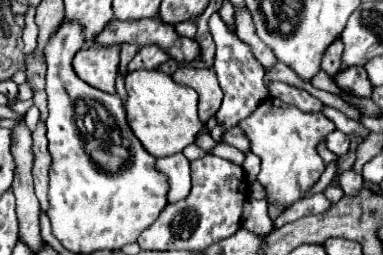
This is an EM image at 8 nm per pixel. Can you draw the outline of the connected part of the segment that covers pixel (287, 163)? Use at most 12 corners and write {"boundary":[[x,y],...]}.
{"boundary":[[278,98],[238,124],[260,156],[268,204],[288,206],[324,172],[336,128]]}

